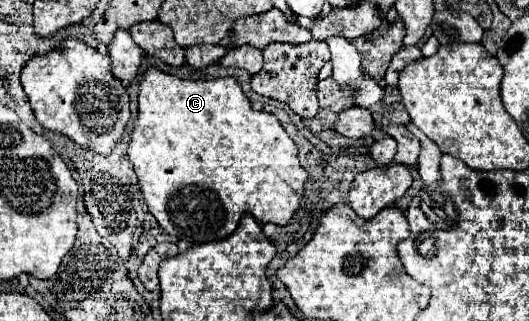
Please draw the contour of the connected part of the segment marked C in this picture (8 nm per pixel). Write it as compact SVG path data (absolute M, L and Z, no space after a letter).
M149 68L143 74L143 80L139 84L139 112L137 112L137 120L135 120L135 126L133 126L131 142L129 142L129 148L127 148L127 158L129 158L129 162L135 168L135 174L139 178L139 188L143 190L143 194L149 200L147 208L155 216L159 226L167 234L171 234L171 236L175 236L179 240L187 240L191 244L201 244L201 242L227 238L237 228L239 218L243 214L251 214L261 224L265 224L265 222L273 222L273 224L281 224L281 226L289 224L291 216L299 208L301 194L303 194L303 184L307 180L307 172L301 168L299 158L297 158L297 148L293 146L293 140L287 136L287 132L279 124L279 120L273 114L269 114L269 112L255 112L251 108L249 98L243 94L239 82L235 78L231 78L231 76L215 78L215 80L183 80L179 76L161 72L159 68Z

